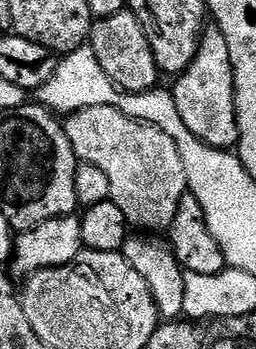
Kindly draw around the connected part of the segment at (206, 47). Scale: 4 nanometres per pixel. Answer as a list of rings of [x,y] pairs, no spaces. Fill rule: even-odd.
[[[212,25],[205,30],[198,45],[198,53],[194,53],[194,61],[190,61],[190,65],[181,75],[175,76],[173,83],[176,84],[171,84],[170,90],[174,97],[174,105],[178,105],[178,114],[182,117],[182,122],[190,128],[190,133],[194,133],[194,137],[198,137],[198,141],[223,151],[235,148],[239,144],[240,130],[236,112],[234,65],[230,61],[230,49],[226,45],[226,37],[219,27]]]

